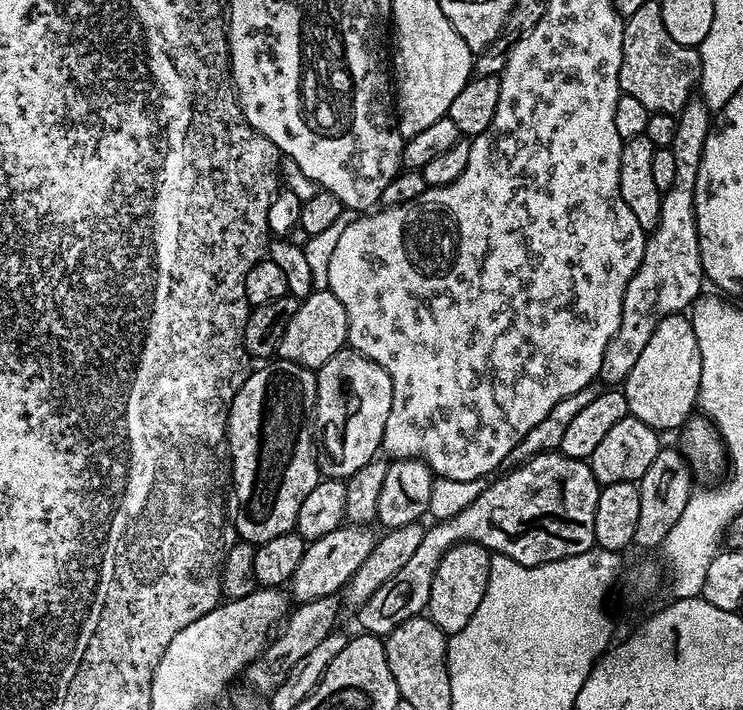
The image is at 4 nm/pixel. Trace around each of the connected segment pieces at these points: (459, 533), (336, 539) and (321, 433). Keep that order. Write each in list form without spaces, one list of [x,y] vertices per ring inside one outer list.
[[[558,450],[543,452],[530,458],[519,468],[497,475],[456,516],[429,523],[422,543],[406,566],[394,574],[358,609],[360,624],[369,636],[389,636],[402,622],[421,615],[428,607],[430,586],[434,586],[434,570],[442,562],[442,554],[464,542],[480,544],[497,556],[514,558],[522,566],[549,564],[594,547],[594,509],[598,507],[601,484],[592,473],[588,460],[563,456]]]
[[[345,522],[340,525],[338,530],[330,530],[330,534],[326,534],[326,538],[311,541],[305,547],[302,562],[298,562],[298,570],[294,570],[292,575],[291,599],[305,604],[318,598],[336,596],[347,585],[354,570],[358,570],[358,566],[362,566],[362,562],[366,562],[366,558],[370,558],[378,539],[377,533],[372,533],[372,530],[367,524]]]
[[[345,350],[319,368],[314,424],[318,429],[318,463],[325,477],[344,480],[362,470],[366,462],[377,459],[391,401],[390,374],[362,354]]]

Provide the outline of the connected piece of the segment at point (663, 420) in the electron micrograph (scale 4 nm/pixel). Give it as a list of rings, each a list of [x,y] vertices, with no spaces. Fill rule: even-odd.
[[[677,314],[662,318],[658,330],[650,334],[650,342],[646,342],[638,362],[634,362],[634,370],[624,379],[622,391],[628,403],[628,415],[664,434],[671,428],[683,428],[697,407],[701,376],[702,357],[689,317]]]

